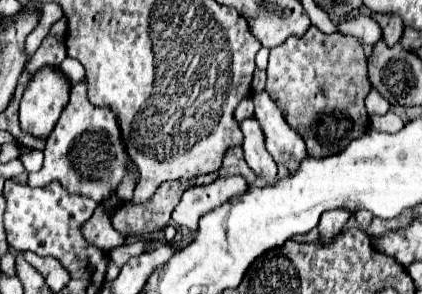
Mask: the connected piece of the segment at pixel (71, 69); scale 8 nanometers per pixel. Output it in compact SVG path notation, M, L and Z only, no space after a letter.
M66 57L66 59L60 63L60 69L66 73L66 77L68 77L70 81L80 81L80 79L86 77L86 73L84 73L84 69L82 69L82 63L74 61L72 57Z

